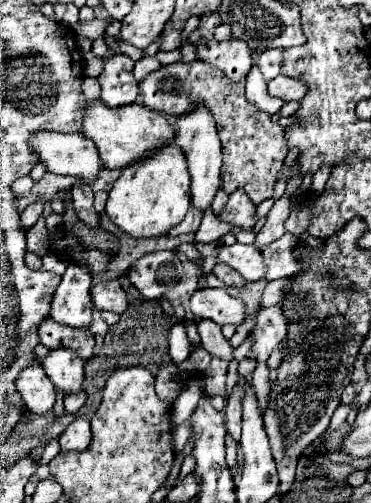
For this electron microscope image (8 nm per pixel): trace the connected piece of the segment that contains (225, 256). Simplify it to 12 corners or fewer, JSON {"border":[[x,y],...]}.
{"border":[[224,246],[218,260],[248,282],[266,278],[256,246]]}

